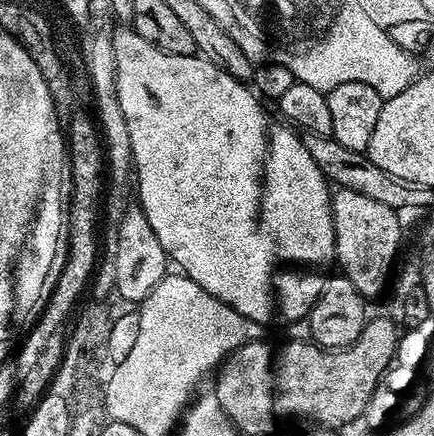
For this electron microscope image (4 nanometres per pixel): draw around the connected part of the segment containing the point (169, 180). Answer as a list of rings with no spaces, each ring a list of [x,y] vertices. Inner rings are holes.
[[[119,25],[113,31],[113,57],[117,57],[117,97],[121,97],[121,113],[125,113],[125,125],[129,125],[133,179],[136,184],[139,182],[137,203],[142,207],[145,217],[149,217],[149,225],[153,233],[157,233],[157,241],[161,241],[168,260],[174,266],[176,263],[179,266],[176,268],[182,274],[197,281],[201,289],[253,321],[267,325],[270,319],[275,318],[282,321],[306,319],[321,293],[324,276],[315,271],[294,271],[287,266],[290,263],[296,263],[299,267],[319,267],[327,262],[330,264],[335,257],[335,230],[331,212],[332,188],[321,169],[317,169],[317,161],[309,157],[309,149],[305,149],[302,138],[298,134],[295,136],[291,132],[294,130],[286,122],[278,118],[271,119],[270,113],[262,107],[264,104],[260,96],[244,80],[233,78],[225,69],[213,65],[198,53],[174,55],[145,41],[145,37],[138,35],[130,26]]]

